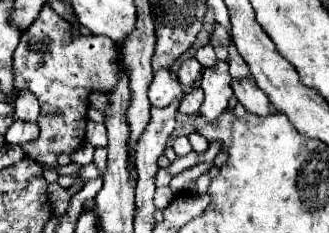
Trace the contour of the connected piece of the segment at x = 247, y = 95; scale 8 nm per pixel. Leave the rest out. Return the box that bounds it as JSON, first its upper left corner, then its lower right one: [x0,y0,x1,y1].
[232,78,270,116]

